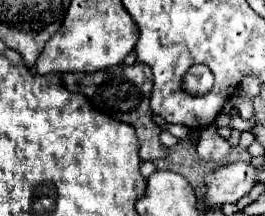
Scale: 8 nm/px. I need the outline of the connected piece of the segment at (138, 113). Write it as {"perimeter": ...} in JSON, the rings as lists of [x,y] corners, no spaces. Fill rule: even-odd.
{"perimeter":[[[119,64],[119,66],[107,68],[101,72],[93,72],[93,74],[63,74],[61,80],[67,90],[87,96],[93,102],[93,106],[97,110],[101,110],[103,114],[107,114],[119,122],[129,122],[137,132],[141,160],[159,160],[169,154],[169,150],[159,140],[161,128],[151,120],[149,92],[153,88],[153,78],[145,64],[133,64],[133,66]]]}

